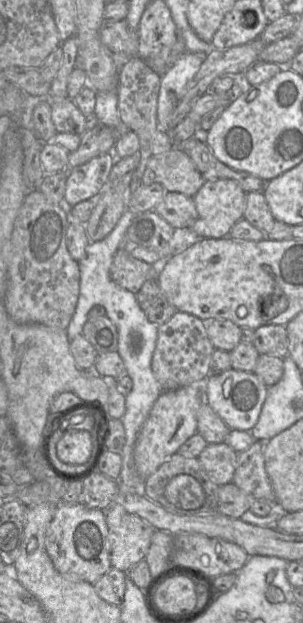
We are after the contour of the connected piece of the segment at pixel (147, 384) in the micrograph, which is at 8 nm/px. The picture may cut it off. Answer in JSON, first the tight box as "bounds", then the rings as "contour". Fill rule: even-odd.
{"bounds":[65,210,163,492],"contour":[[[126,210],[114,229],[104,239],[90,242],[83,257],[78,262],[80,271],[79,297],[75,312],[65,329],[70,340],[82,333],[88,320],[88,312],[95,305],[105,308],[106,316],[114,323],[118,331],[118,345],[116,351],[123,360],[126,374],[133,381],[132,390],[125,395],[125,413],[120,419],[125,429],[125,443],[120,452],[122,467],[118,478],[122,492],[142,492],[144,480],[136,471],[133,451],[137,436],[158,396],[163,392],[155,379],[151,361],[155,350],[158,326],[150,322],[144,310],[139,306],[136,295],[118,286],[110,277],[110,266],[115,253],[125,244],[126,231],[133,218],[140,213]]]}

